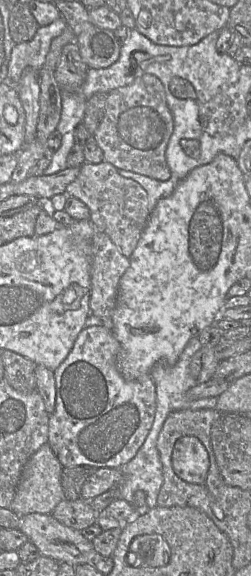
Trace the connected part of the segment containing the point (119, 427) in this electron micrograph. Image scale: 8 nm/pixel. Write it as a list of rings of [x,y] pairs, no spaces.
[[[104,325],[85,327],[65,360],[54,370],[55,410],[49,415],[48,443],[63,468],[87,465],[120,468],[128,463],[144,443],[155,417],[156,388],[150,375],[125,380],[117,366],[121,347]]]

